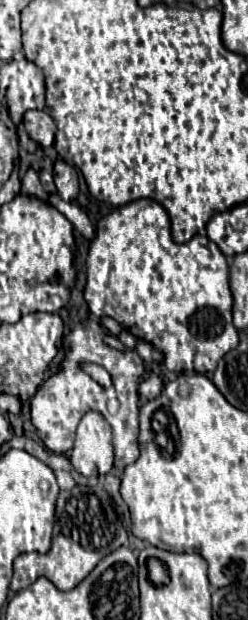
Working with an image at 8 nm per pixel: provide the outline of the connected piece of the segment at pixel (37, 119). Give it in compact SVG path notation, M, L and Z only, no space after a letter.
M28 110L24 114L24 128L28 136L40 146L52 146L54 142L54 120L42 110Z

